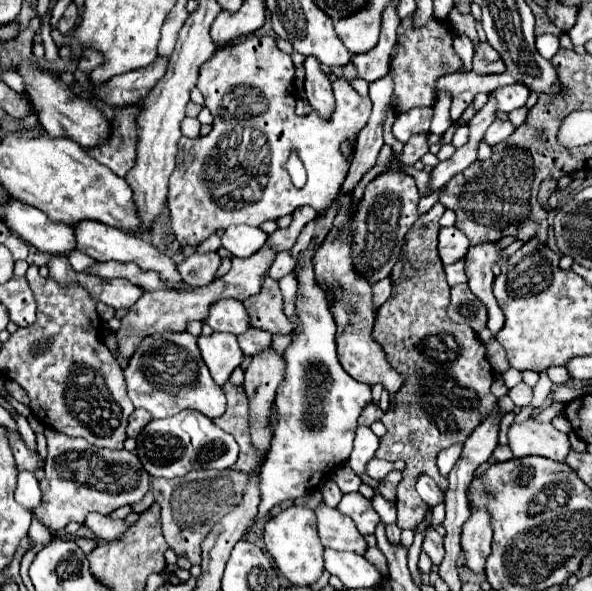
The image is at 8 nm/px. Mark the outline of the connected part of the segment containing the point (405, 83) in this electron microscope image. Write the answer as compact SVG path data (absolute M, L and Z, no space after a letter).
M412 16L402 20L398 26L398 48L392 58L394 84L396 84L394 102L398 114L416 106L432 106L434 104L432 84L436 82L436 78L448 72L456 72L462 66L458 54L452 48L452 30L444 22L432 20L428 28L420 28L420 32L412 32L412 28L408 28L408 20L412 20Z

